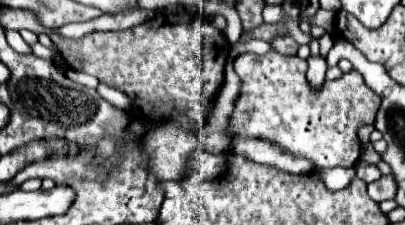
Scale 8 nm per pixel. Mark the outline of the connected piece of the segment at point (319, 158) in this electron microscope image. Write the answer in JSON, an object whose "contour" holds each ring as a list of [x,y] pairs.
{"contour":[[[269,50],[263,56],[237,56],[235,72],[241,78],[241,92],[235,100],[235,112],[229,118],[231,140],[269,140],[283,152],[307,158],[319,168],[353,168],[357,164],[361,156],[357,130],[361,124],[373,124],[375,110],[379,108],[379,96],[363,82],[357,70],[343,74],[339,80],[327,80],[321,92],[315,92],[305,80],[307,60]]]}

